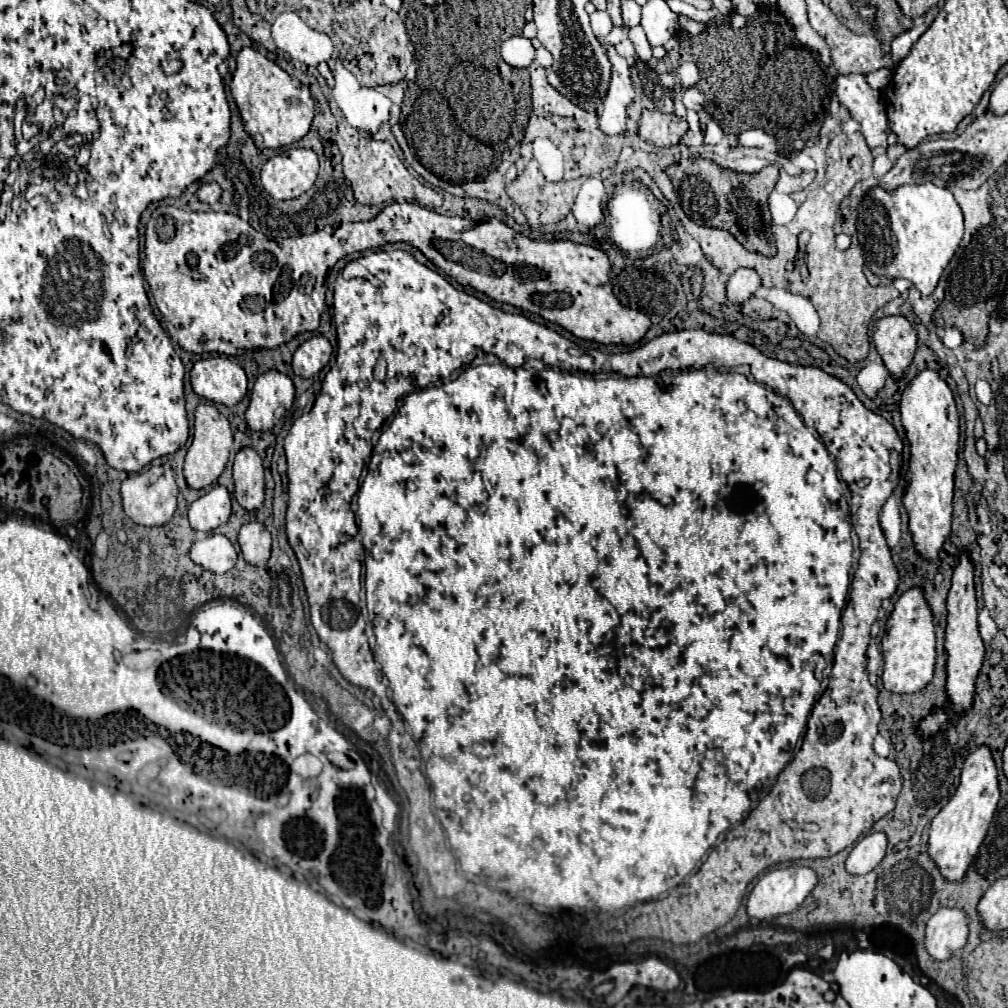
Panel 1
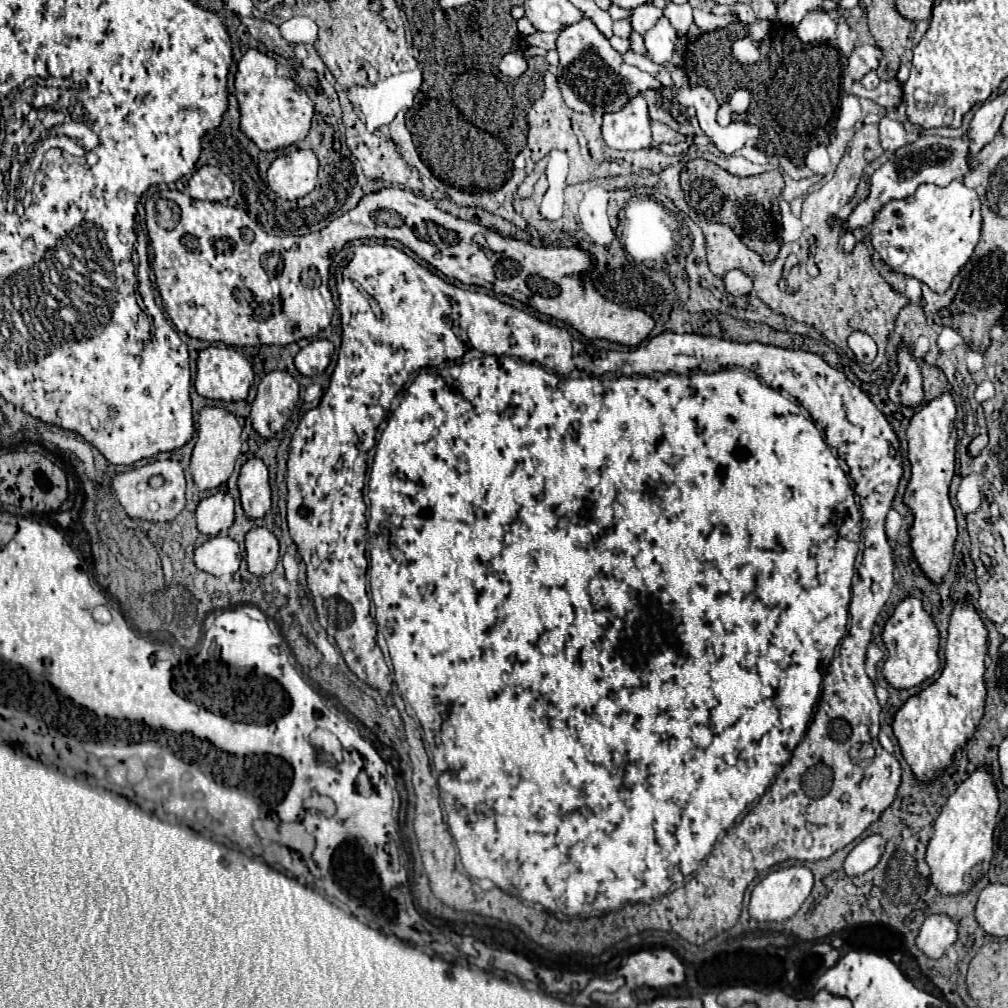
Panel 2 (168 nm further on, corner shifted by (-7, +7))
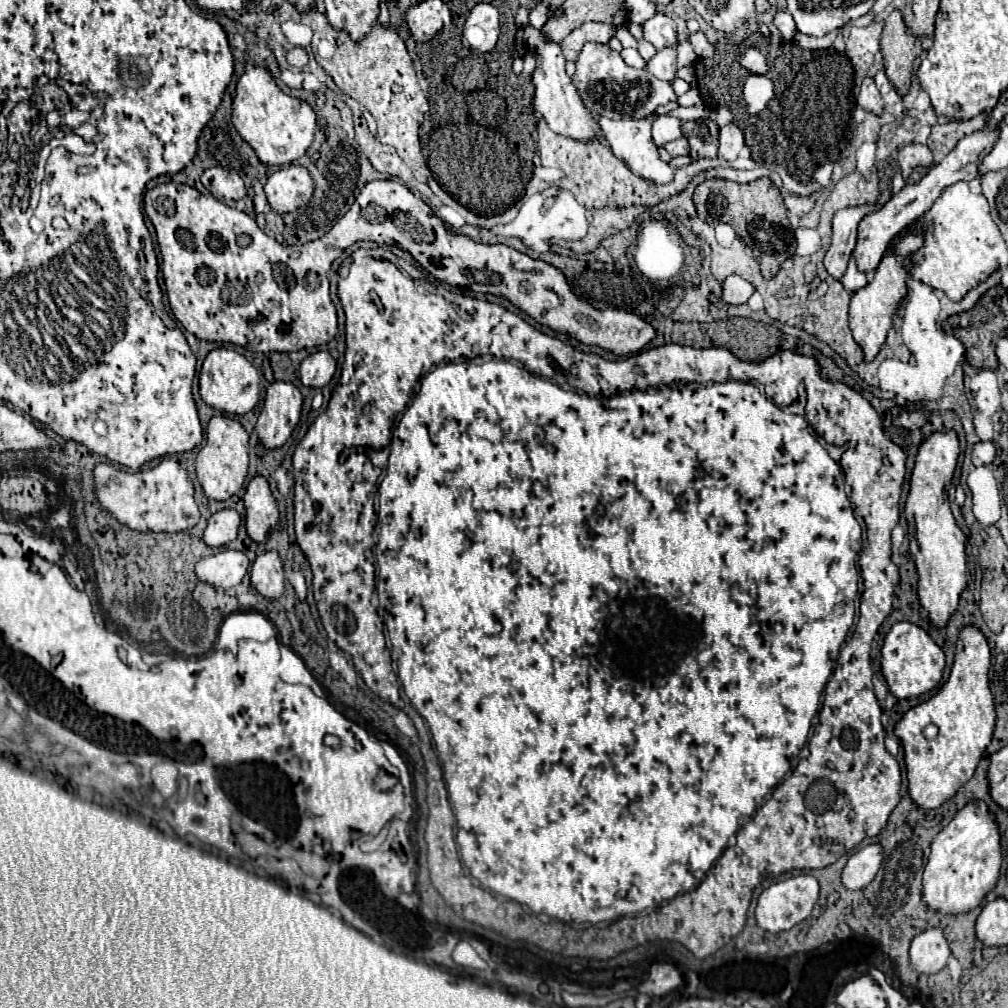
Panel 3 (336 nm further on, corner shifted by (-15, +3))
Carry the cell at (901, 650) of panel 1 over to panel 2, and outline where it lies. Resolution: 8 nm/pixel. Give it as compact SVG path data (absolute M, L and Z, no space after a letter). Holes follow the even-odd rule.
M915 596L905 598L897 604L893 616L887 620L883 630L883 642L889 652L889 658L883 664L883 676L889 682L889 686L901 690L901 688L913 688L927 678L931 678L939 670L939 630L931 618L931 614L925 610L923 602Z

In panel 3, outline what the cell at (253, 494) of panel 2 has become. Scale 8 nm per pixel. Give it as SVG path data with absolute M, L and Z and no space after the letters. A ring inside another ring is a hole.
M257 476L249 482L245 496L245 526L247 526L247 536L261 544L267 540L269 532L275 528L279 522L279 510L277 502L269 490L269 482L263 476Z

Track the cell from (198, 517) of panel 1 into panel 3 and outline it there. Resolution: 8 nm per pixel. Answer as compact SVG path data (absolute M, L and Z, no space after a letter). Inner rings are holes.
M231 508L219 510L215 512L205 528L205 544L209 548L221 548L227 546L229 542L233 542L237 538L237 530L239 530L239 514Z

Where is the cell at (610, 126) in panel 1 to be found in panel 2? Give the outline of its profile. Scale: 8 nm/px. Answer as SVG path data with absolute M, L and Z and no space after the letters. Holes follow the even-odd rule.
M641 92L619 112L603 116L603 140L615 150L639 150L651 146L647 102Z

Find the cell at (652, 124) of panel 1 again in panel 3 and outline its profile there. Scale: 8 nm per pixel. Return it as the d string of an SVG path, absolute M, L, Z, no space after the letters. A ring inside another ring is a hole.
M679 138L679 140L673 140L673 142L665 144L665 150L667 150L671 156L687 156L687 154L689 154L687 138Z

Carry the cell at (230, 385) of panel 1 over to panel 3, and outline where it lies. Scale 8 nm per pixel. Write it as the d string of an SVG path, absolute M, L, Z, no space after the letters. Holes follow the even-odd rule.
M215 348L207 354L199 374L199 394L205 404L229 414L247 414L259 402L259 374L255 366L239 352Z

